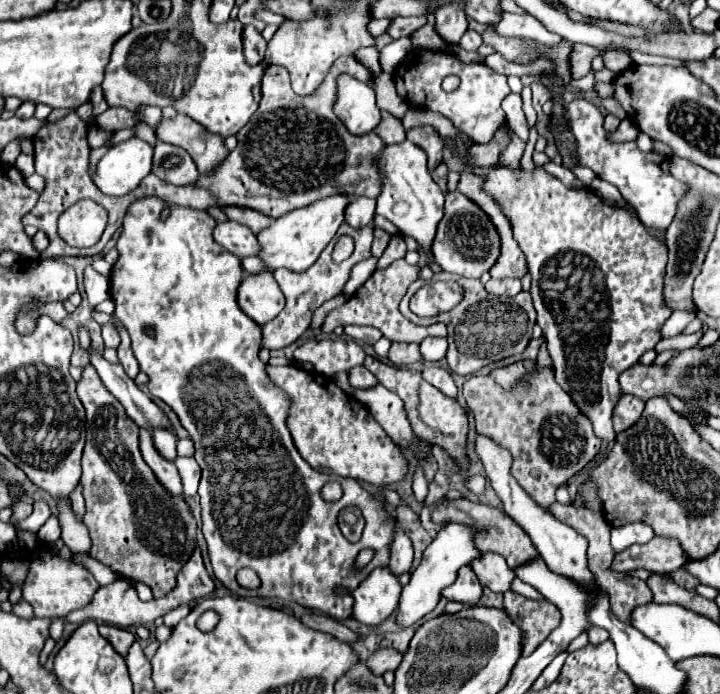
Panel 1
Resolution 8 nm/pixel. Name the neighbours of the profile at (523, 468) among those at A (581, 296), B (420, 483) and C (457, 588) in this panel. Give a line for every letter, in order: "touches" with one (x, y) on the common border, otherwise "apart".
A: touches (577, 405)
B: apart
C: apart

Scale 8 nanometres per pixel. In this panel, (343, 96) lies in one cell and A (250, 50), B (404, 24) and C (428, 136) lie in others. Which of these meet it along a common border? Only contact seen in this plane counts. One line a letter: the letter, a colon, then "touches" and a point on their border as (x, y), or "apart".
A: apart
B: apart
C: apart

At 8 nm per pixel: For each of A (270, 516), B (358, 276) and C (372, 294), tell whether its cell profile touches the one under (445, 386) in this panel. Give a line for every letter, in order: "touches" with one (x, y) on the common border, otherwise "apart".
A: apart
B: apart
C: apart

